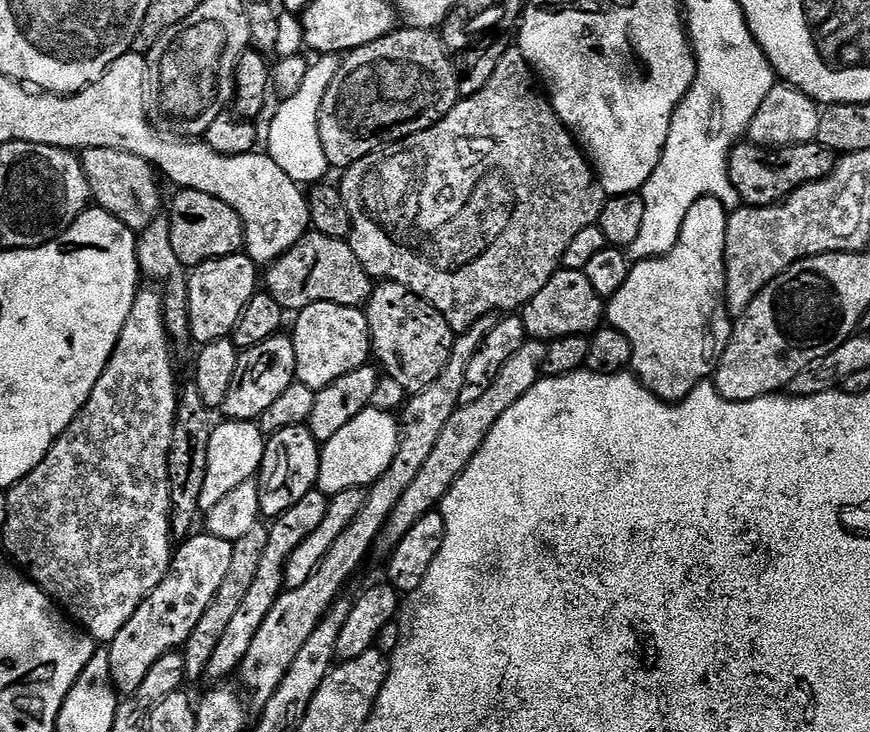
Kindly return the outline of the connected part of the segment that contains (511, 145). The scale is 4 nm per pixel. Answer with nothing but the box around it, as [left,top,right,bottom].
[338,46,606,334]

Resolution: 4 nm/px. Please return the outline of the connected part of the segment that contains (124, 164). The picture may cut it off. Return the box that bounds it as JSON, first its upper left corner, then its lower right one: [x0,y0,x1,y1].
[80,148,161,234]

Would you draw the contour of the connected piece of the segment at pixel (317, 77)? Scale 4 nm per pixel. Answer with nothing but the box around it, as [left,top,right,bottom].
[267,54,341,186]

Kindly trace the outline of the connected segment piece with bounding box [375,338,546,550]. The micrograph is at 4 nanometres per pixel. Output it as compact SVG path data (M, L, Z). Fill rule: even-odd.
M531 338L525 340L524 345L506 361L506 366L502 366L502 370L498 370L498 378L494 378L494 382L490 382L490 387L476 401L461 404L454 410L454 414L450 414L450 422L446 422L446 427L442 429L442 434L438 437L438 443L434 445L430 458L426 458L422 470L418 470L418 474L415 475L414 482L398 498L394 512L390 514L384 528L381 529L380 536L377 537L375 543L377 549L391 550L395 548L398 542L402 542L402 538L406 538L406 530L410 530L410 526L414 526L414 522L418 522L418 518L422 518L427 512L435 512L439 509L441 502L444 501L444 495L458 482L462 470L466 470L466 466L470 466L474 454L478 454L478 450L482 450L482 446L486 442L490 430L494 430L498 418L502 418L502 414L506 414L506 410L510 410L510 406L514 406L514 402L518 402L518 398L525 396L540 381L542 361L545 358L545 341Z

